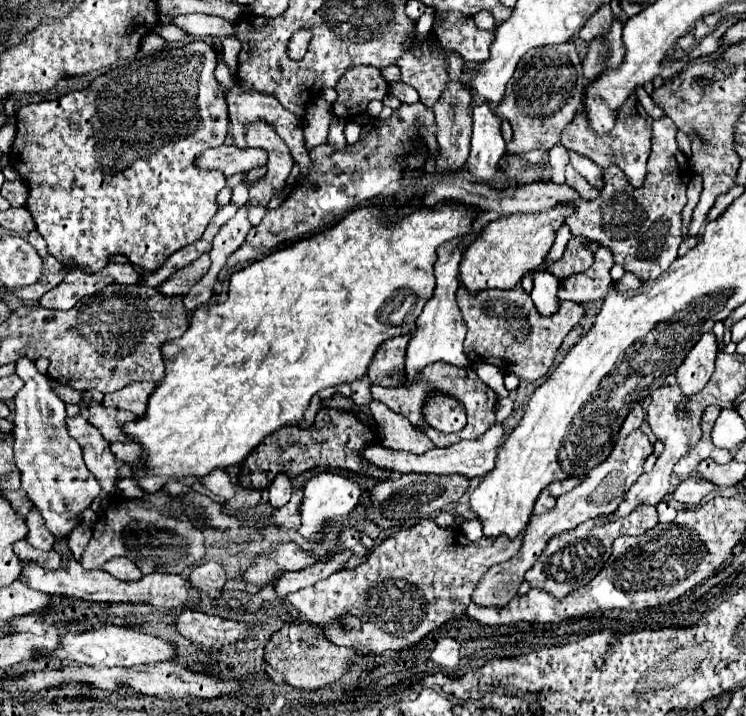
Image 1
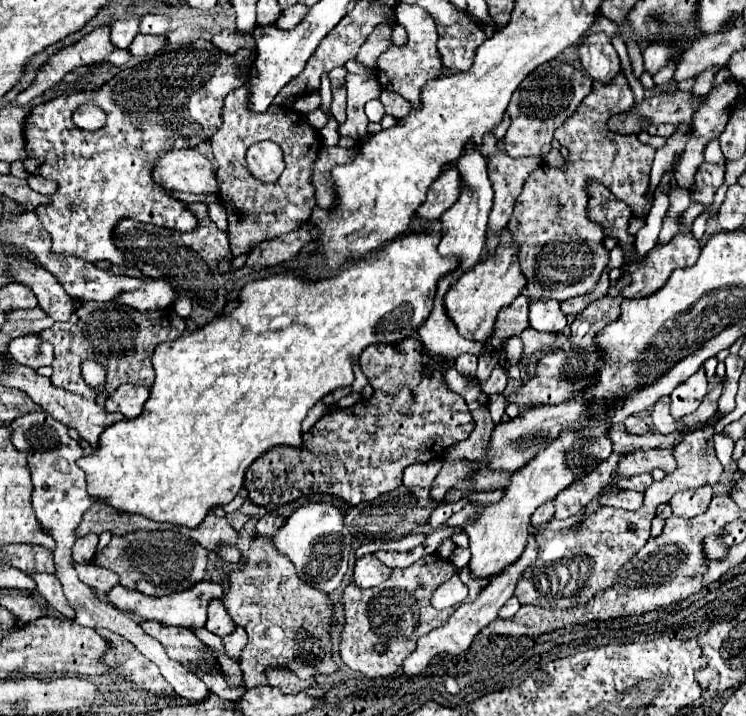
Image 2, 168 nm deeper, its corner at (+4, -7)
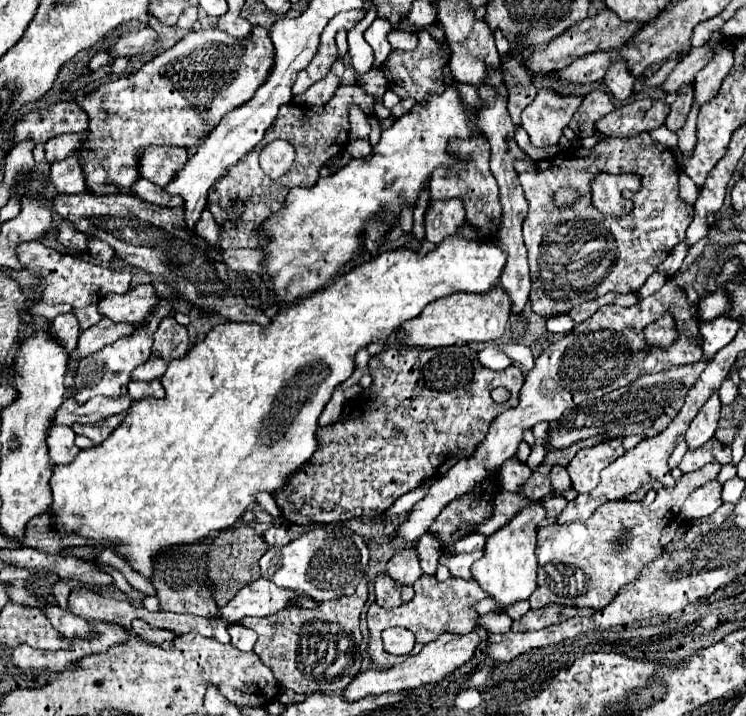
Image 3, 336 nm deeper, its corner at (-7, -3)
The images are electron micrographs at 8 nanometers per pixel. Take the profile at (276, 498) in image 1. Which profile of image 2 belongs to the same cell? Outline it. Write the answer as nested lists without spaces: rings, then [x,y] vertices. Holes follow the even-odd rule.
[[[262,516],[256,524],[256,530],[262,536],[274,536],[282,524],[284,524],[284,520],[280,516]]]

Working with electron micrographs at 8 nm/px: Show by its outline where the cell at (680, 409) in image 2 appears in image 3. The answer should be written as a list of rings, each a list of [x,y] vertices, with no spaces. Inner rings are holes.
[[[717,392],[715,396],[711,396],[711,400],[707,400],[707,404],[703,404],[703,408],[697,412],[695,420],[691,420],[691,426],[685,434],[689,450],[699,448],[709,438],[713,438],[713,434],[717,430],[719,410],[721,410],[721,400],[719,400],[719,392]]]

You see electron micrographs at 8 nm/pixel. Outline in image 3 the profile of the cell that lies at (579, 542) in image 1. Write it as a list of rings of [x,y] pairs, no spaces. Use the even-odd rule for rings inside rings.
[[[705,464],[701,470],[683,474],[681,480],[677,480],[677,484],[673,488],[657,490],[657,498],[647,508],[641,508],[637,502],[607,502],[599,510],[595,510],[595,514],[585,522],[551,524],[551,526],[539,528],[539,532],[537,532],[539,568],[537,568],[537,588],[529,598],[531,608],[535,610],[535,608],[541,608],[551,602],[563,604],[563,606],[575,606],[575,608],[583,608],[583,606],[603,608],[603,606],[607,606],[617,596],[621,586],[635,580],[635,576],[639,576],[643,566],[647,566],[651,560],[657,560],[659,554],[663,554],[663,546],[659,542],[663,526],[669,524],[671,520],[675,520],[685,498],[697,486],[701,486],[709,480],[715,480],[721,468],[723,468],[721,464]]]

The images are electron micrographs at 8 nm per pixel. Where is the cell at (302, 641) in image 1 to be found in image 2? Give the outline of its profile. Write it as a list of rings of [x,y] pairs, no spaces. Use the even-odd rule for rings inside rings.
[[[288,668],[268,672],[268,684],[272,688],[280,688],[284,694],[296,694],[300,690],[306,690],[306,684],[298,680],[298,676],[292,674]]]

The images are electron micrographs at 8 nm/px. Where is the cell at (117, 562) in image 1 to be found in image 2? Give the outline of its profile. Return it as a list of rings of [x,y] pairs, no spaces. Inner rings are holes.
[[[74,562],[74,568],[78,572],[78,578],[86,586],[90,586],[90,588],[94,588],[98,592],[108,592],[110,588],[116,586],[116,574],[108,572],[102,566],[96,566],[96,564],[76,564]]]

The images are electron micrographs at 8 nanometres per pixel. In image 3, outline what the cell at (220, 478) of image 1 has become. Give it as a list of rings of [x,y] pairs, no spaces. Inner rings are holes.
[[[259,492],[259,494],[257,494],[257,504],[263,506],[271,516],[279,516],[279,506],[275,504],[275,500],[273,500],[271,494],[267,494],[267,492]]]

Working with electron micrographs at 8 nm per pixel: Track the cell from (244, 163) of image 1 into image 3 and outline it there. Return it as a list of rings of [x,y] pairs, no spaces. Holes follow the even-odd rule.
[[[157,146],[157,148],[145,148],[141,152],[139,170],[141,176],[151,180],[153,184],[167,186],[171,182],[171,176],[183,168],[187,162],[187,150],[179,146]]]

